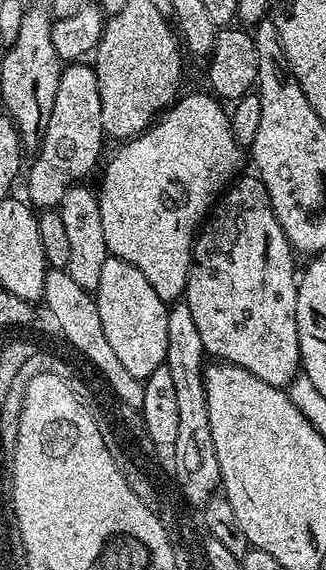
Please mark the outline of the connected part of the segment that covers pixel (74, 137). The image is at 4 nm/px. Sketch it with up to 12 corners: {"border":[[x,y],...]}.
{"border":[[93,67],[60,74],[26,192],[38,210],[103,159]]}

